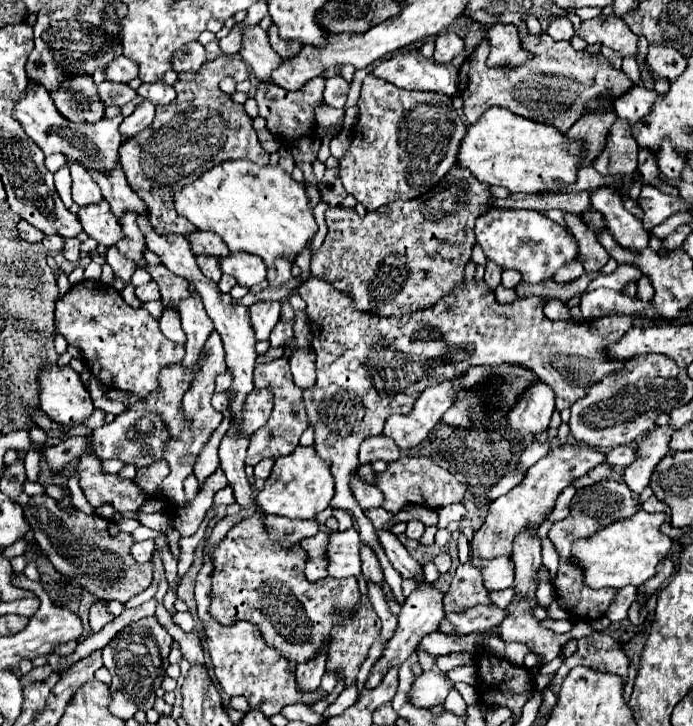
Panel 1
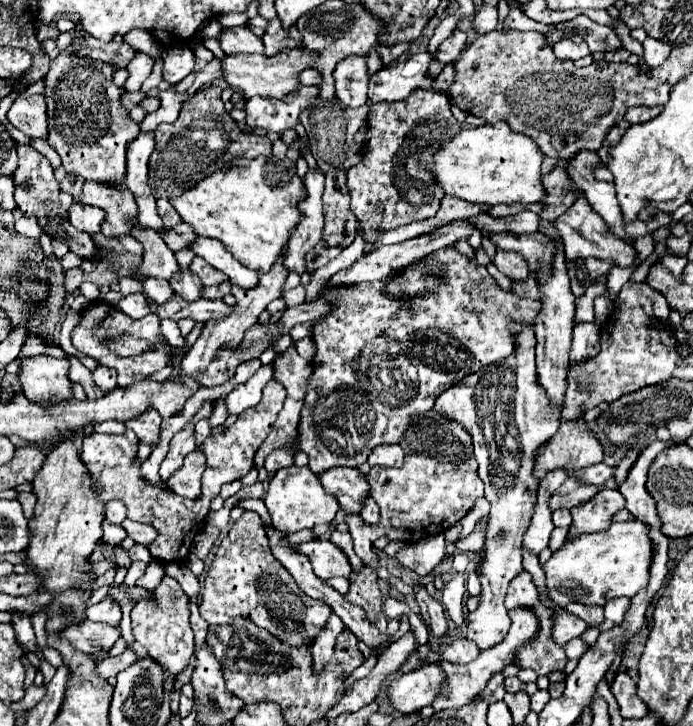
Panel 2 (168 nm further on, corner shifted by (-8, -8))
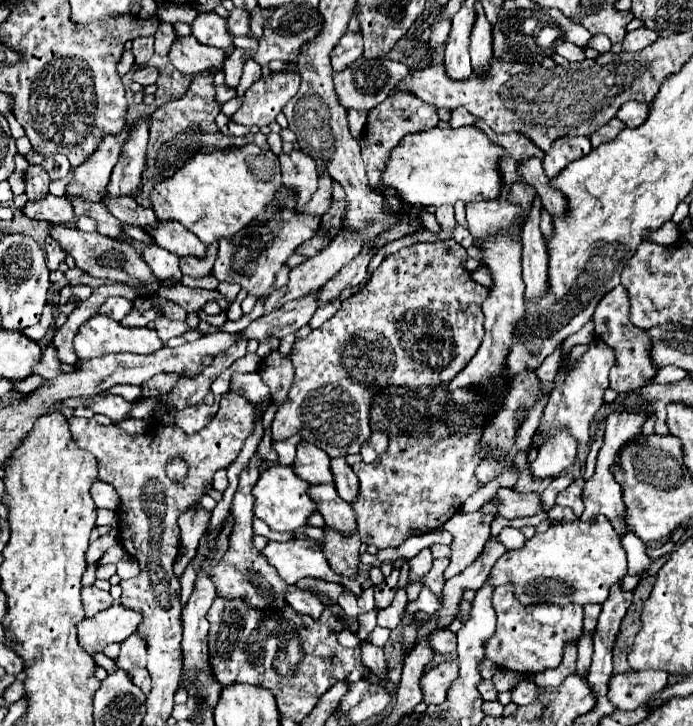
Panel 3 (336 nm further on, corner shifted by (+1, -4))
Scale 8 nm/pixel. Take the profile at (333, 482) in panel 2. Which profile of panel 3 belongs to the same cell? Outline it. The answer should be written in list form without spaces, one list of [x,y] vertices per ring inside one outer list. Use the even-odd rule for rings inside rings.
[[[302,441],[298,445],[294,471],[300,479],[304,479],[312,485],[334,483],[334,475],[330,469],[330,457],[324,455],[324,451],[320,451],[318,447],[312,447],[312,443]]]

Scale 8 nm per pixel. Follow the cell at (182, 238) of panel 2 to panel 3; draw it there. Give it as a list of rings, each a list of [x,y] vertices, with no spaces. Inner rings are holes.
[[[106,195],[104,201],[106,201],[110,213],[114,217],[118,217],[122,223],[138,225],[138,227],[146,227],[146,225],[160,223],[156,219],[156,213],[152,209],[140,207],[132,197],[116,197],[116,199],[112,199],[110,195]]]

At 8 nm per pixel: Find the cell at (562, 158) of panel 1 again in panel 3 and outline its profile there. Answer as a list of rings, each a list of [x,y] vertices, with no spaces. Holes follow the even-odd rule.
[[[478,127],[460,129],[428,129],[422,133],[406,135],[392,151],[390,161],[382,173],[386,187],[398,191],[398,195],[410,205],[454,205],[456,201],[478,203],[500,197],[502,173],[500,157],[504,149],[490,141]]]

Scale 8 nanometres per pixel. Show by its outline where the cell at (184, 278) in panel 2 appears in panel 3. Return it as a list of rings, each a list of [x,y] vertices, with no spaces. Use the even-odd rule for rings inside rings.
[[[150,245],[150,247],[144,249],[144,261],[150,265],[152,273],[160,281],[166,281],[166,279],[180,281],[180,277],[182,277],[180,257],[172,255],[170,251],[164,251],[158,245]]]

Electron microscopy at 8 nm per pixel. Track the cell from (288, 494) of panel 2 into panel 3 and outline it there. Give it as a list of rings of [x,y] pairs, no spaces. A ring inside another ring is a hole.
[[[280,463],[266,467],[252,489],[256,497],[254,515],[260,517],[264,523],[268,523],[268,527],[274,531],[298,531],[308,523],[308,517],[316,513],[316,503],[312,503],[312,497],[308,495],[308,487],[310,483],[304,483],[304,479],[294,475],[292,467],[284,467]]]

